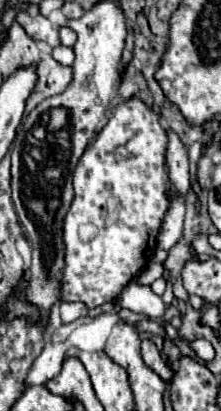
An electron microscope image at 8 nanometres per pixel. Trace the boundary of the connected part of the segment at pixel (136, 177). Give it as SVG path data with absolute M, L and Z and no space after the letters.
M139 98L125 100L117 106L113 118L97 134L95 142L83 152L75 176L75 198L65 216L63 240L65 240L65 274L63 274L63 302L83 302L89 308L113 302L119 292L139 276L139 272L151 260L157 246L157 234L165 212L169 210L169 192L173 188L169 180L169 168L165 160L167 132L159 124L159 110L151 108Z

